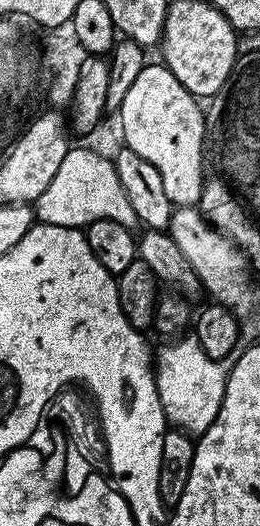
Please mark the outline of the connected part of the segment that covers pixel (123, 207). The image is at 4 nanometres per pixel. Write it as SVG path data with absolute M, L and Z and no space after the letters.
M71 147L67 155L63 155L59 171L52 177L47 191L39 195L35 203L35 217L43 225L79 230L84 230L99 219L111 219L130 227L138 224L135 210L127 199L127 191L123 191L123 183L119 183L119 175L112 160L93 149L77 147Z

